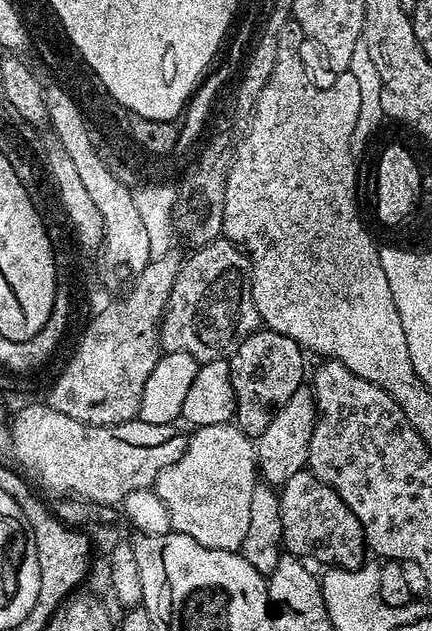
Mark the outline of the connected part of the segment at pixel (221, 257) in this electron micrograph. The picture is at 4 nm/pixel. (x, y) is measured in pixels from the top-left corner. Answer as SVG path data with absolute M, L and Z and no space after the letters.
M220 239L218 241L211 241L208 245L198 246L194 250L195 253L191 258L184 260L179 267L179 274L177 279L173 283L173 291L169 295L167 300L167 306L163 312L163 318L159 324L159 347L163 353L176 353L177 351L185 351L189 355L193 355L193 359L197 359L199 362L204 361L217 361L224 355L230 354L234 350L235 346L239 344L242 338L248 337L249 334L254 333L256 329L260 328L261 322L259 320L259 312L257 307L253 303L253 295L251 294L251 283L248 280L251 272L251 259L239 248L238 245L233 244L232 241L226 239Z

